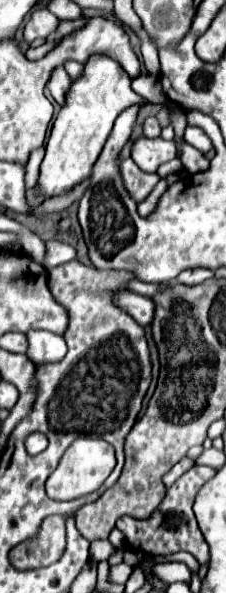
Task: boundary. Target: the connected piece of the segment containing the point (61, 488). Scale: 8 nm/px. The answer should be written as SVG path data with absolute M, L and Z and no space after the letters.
M79 438L75 440L59 460L55 474L45 482L47 496L53 500L73 500L97 490L116 465L115 450L111 444L97 438Z

